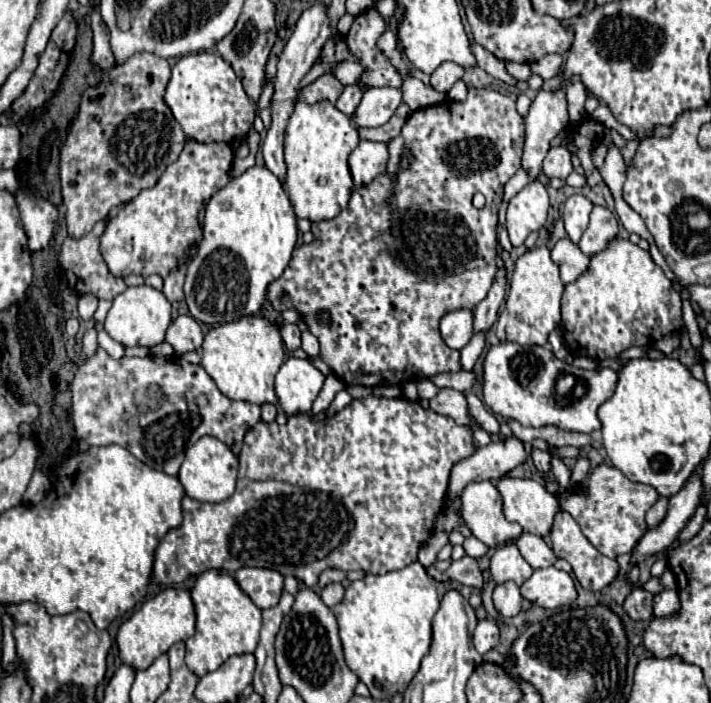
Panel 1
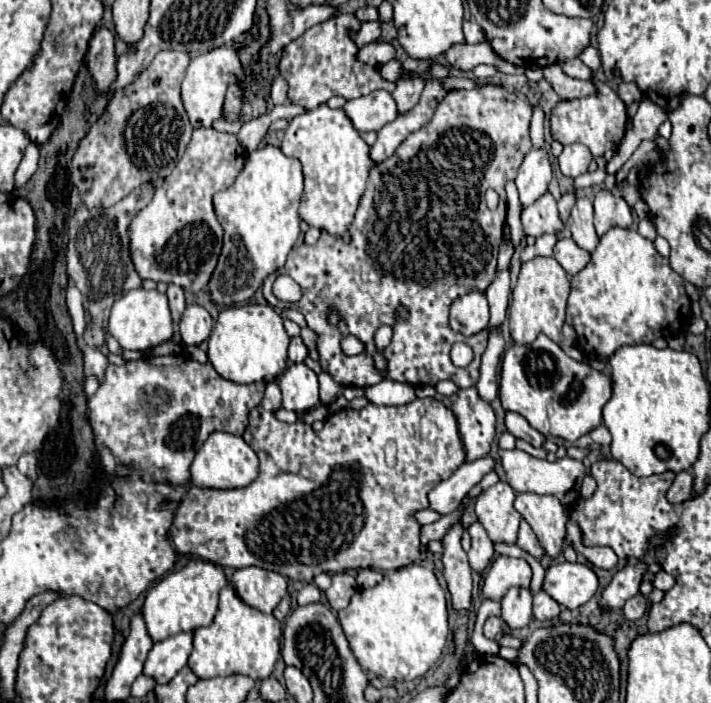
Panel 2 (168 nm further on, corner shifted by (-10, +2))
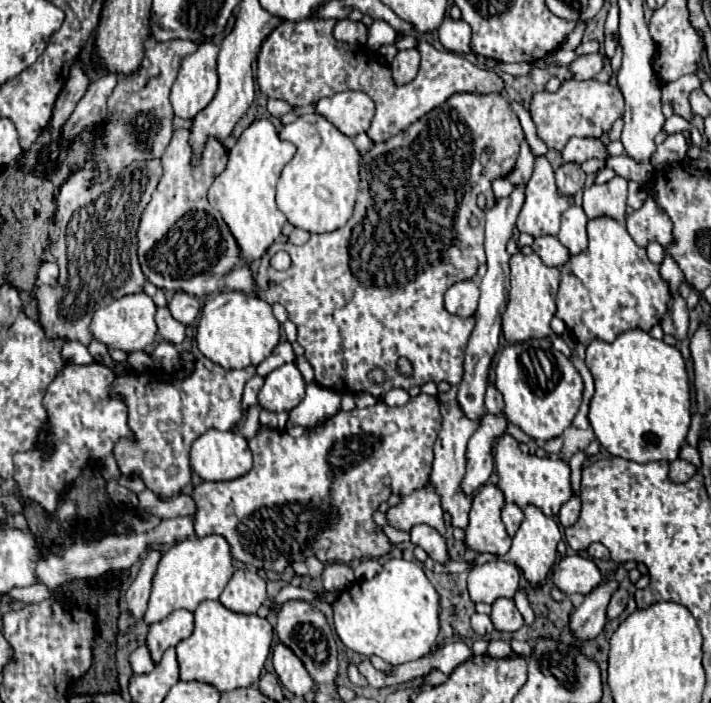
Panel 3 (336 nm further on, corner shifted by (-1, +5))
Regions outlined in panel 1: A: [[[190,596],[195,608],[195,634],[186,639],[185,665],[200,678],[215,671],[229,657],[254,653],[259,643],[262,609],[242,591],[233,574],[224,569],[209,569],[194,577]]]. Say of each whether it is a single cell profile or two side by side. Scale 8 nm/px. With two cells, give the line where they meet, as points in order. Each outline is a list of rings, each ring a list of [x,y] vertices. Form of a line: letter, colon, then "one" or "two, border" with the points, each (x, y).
A: one

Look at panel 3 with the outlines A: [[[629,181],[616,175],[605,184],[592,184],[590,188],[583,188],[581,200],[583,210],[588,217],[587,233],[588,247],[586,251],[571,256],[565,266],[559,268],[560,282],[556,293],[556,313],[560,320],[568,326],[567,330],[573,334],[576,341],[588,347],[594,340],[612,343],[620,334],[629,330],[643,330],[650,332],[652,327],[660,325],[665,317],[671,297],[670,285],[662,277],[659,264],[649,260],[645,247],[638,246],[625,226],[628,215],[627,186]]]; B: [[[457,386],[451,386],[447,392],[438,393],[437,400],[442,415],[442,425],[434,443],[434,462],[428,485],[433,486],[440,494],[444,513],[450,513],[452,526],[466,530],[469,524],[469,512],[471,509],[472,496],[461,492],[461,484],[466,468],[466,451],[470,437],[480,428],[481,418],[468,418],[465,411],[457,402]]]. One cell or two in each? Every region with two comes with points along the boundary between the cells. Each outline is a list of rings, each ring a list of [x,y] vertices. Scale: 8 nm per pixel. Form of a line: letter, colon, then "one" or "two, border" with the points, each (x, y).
A: two, border (589, 220), (601, 215), (608, 215), (624, 223)
B: one

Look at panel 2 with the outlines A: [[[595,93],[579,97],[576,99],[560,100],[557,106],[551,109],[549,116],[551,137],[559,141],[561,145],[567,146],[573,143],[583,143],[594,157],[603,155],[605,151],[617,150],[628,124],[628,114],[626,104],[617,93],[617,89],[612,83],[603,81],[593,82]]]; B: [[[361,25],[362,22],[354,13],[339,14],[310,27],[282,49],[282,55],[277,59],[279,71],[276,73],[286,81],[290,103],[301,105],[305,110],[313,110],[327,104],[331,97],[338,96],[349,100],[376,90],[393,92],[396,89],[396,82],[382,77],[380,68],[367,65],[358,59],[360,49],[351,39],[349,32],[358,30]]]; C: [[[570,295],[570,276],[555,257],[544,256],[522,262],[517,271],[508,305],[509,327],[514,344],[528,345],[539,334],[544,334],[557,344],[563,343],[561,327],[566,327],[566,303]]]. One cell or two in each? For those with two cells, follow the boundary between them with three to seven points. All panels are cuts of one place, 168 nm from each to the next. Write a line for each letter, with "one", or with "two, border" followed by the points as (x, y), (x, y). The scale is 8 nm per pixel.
A: one
B: one
C: one

